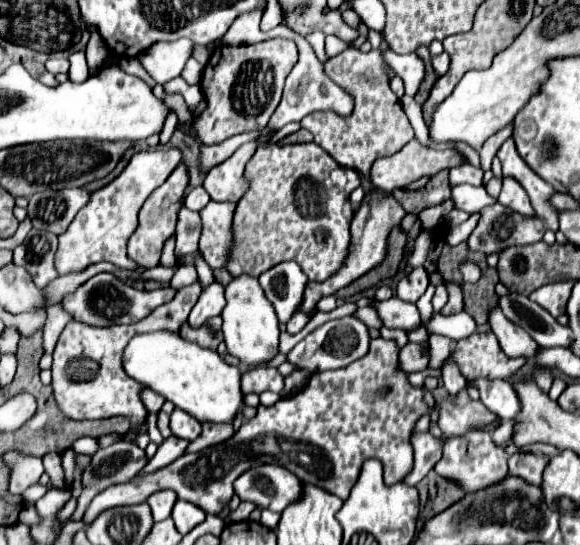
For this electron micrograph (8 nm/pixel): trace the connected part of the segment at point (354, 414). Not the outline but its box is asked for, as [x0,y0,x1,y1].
[84,340,432,524]

